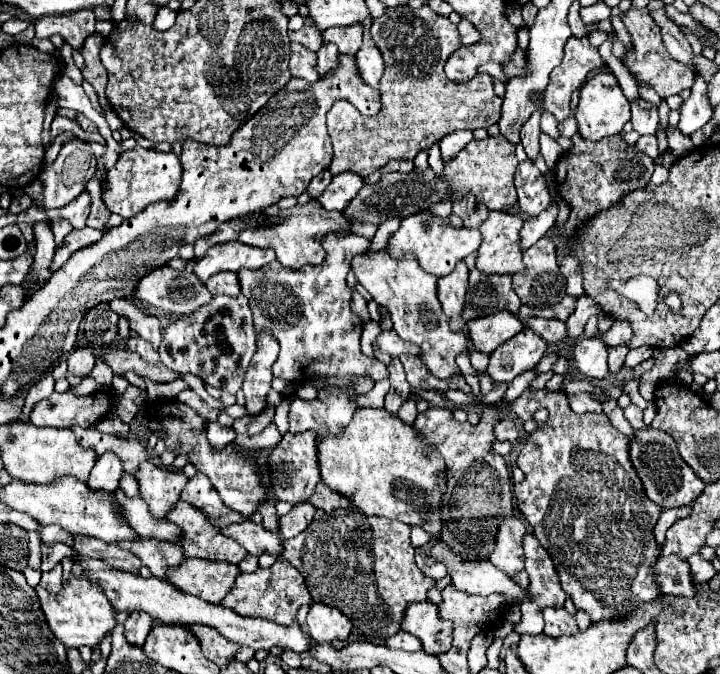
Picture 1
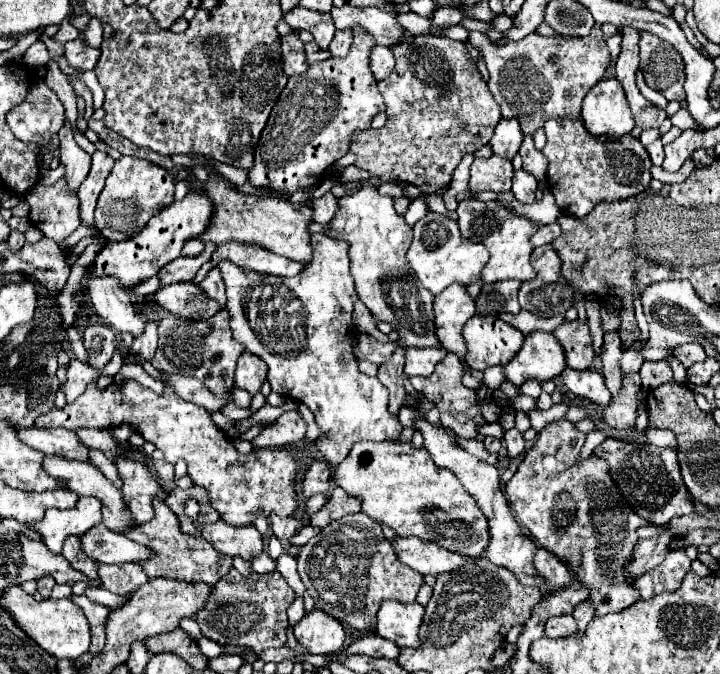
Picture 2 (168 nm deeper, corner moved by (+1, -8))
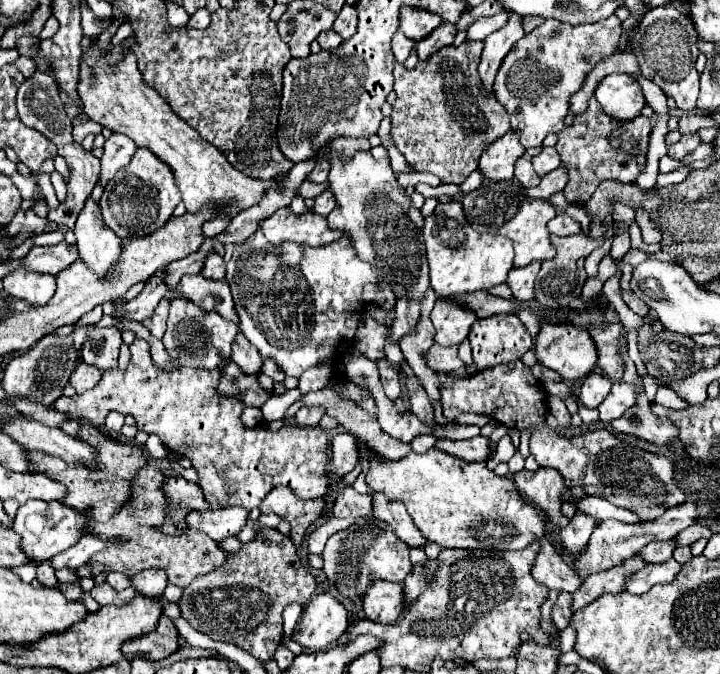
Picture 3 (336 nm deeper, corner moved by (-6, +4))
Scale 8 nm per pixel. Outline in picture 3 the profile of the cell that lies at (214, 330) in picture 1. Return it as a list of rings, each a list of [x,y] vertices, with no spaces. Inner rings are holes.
[[[175,298],[171,300],[163,344],[169,358],[175,360],[177,364],[189,366],[189,368],[211,370],[211,368],[219,368],[221,362],[231,358],[231,346],[237,334],[239,334],[239,328],[235,322],[225,320],[217,312],[207,312],[185,298]]]

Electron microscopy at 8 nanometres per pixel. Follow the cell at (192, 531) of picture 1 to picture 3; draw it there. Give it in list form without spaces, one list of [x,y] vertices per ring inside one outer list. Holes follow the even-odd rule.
[[[147,466],[147,468],[139,470],[139,474],[133,478],[133,484],[131,484],[131,492],[133,492],[131,502],[125,504],[119,510],[119,514],[115,514],[109,522],[93,524],[91,532],[103,540],[123,538],[121,544],[101,550],[91,558],[93,576],[97,576],[101,570],[113,570],[113,572],[121,572],[125,576],[133,576],[145,568],[163,568],[167,572],[171,584],[175,584],[179,588],[187,588],[187,584],[191,584],[191,580],[195,580],[195,576],[207,574],[207,572],[215,570],[219,564],[227,562],[227,556],[231,556],[231,552],[221,550],[219,542],[211,540],[209,536],[203,536],[203,532],[199,532],[195,528],[189,528],[181,536],[163,534],[161,526],[163,526],[163,520],[167,514],[167,496],[163,492],[163,480],[165,480],[165,476],[155,466]]]

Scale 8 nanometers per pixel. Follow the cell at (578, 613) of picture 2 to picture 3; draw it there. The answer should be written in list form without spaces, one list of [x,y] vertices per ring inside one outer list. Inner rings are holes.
[[[637,554],[629,560],[625,560],[623,564],[607,570],[607,572],[597,572],[591,574],[579,588],[579,592],[573,594],[573,610],[581,610],[587,604],[591,604],[593,600],[597,600],[599,596],[611,592],[611,594],[621,594],[627,592],[625,582],[627,576],[639,572],[639,568],[645,568],[647,562],[643,558],[639,558]]]

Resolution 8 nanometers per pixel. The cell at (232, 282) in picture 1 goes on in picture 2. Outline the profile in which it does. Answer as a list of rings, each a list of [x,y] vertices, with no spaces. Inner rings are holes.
[[[212,268],[206,278],[200,282],[200,288],[214,300],[218,300],[222,306],[224,306],[224,282],[222,282],[222,276],[220,276],[220,270],[218,268]]]

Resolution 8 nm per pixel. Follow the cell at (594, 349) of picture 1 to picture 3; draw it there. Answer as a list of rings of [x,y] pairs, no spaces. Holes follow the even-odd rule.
[[[589,372],[583,382],[581,382],[581,392],[579,392],[579,402],[585,404],[587,408],[597,408],[607,392],[611,392],[611,380],[607,380],[607,376],[603,376],[603,372]]]

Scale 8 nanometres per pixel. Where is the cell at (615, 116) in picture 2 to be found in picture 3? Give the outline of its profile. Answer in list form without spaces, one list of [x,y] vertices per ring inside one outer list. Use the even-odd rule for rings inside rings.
[[[627,74],[605,76],[595,88],[595,98],[603,106],[603,112],[615,120],[631,120],[645,106],[641,86]]]

